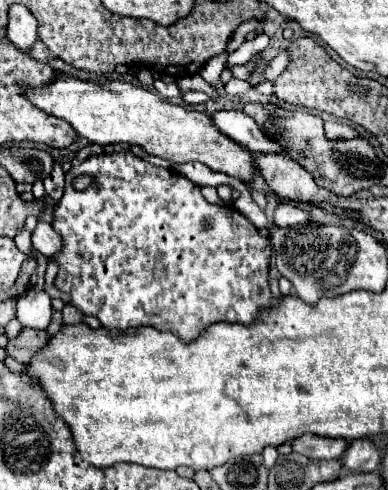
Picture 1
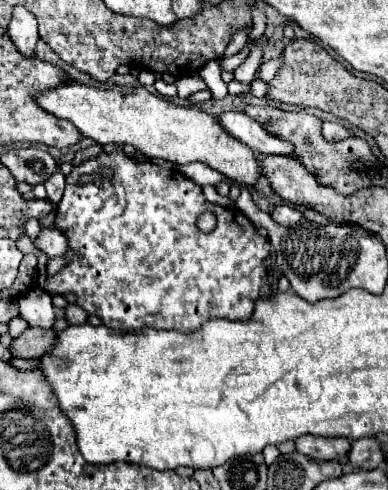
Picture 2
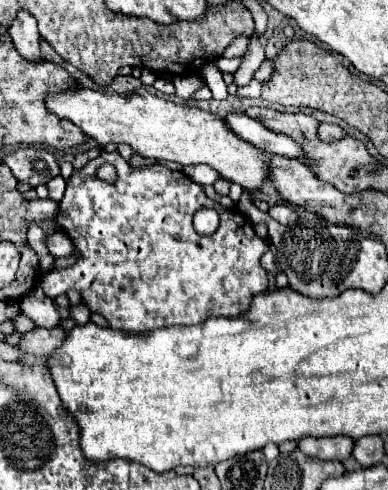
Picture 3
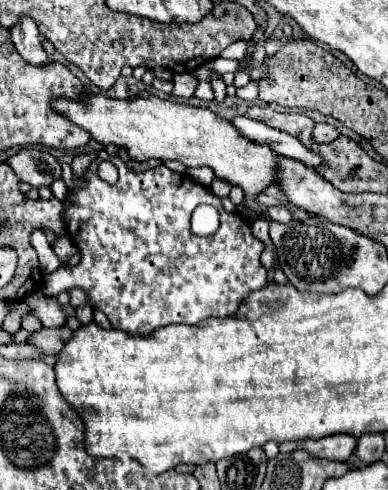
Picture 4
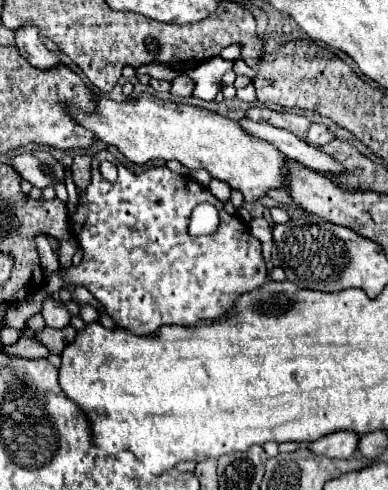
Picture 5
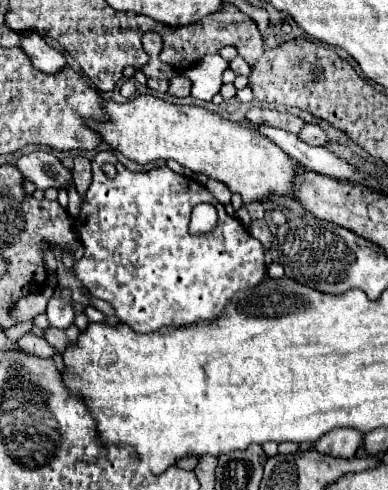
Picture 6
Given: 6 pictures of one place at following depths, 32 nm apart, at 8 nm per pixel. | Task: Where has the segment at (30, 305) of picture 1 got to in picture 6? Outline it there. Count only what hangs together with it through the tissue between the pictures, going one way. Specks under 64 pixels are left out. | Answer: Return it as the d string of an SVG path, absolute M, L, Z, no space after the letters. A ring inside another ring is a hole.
M50 298L48 306L46 306L46 316L50 326L54 328L68 328L74 320L74 310L70 306L70 300L62 300L62 298Z

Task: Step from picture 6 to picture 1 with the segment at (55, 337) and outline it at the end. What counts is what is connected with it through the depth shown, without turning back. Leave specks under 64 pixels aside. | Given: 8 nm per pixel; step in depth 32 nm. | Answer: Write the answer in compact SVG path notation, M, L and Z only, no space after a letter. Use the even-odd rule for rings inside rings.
M24 328L14 340L8 342L6 346L6 354L12 356L18 362L28 362L30 356L36 354L36 350L48 340L46 330L32 330L32 328Z

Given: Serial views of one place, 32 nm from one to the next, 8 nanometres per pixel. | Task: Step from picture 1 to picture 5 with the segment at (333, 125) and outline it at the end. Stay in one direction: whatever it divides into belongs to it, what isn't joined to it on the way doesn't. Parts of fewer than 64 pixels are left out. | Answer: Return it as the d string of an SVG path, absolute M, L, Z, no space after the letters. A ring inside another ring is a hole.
M312 124L310 132L308 132L308 142L312 146L322 146L322 144L328 144L330 140L334 140L334 132L328 126Z

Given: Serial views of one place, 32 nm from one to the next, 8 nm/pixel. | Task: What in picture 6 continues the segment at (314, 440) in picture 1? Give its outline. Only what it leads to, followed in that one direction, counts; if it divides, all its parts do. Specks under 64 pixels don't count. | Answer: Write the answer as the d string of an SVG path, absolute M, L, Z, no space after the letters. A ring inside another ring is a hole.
M338 428L336 432L328 432L314 442L314 450L334 458L352 458L362 444L360 432L352 432L352 428Z

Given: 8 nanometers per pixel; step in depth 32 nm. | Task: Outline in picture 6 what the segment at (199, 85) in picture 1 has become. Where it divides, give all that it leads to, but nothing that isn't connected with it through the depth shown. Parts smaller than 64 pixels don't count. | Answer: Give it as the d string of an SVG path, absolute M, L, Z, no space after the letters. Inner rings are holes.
M180 74L180 76L176 76L176 78L170 80L168 94L178 96L178 98L182 98L182 96L190 96L190 88L192 88L192 82L190 82L186 76Z

